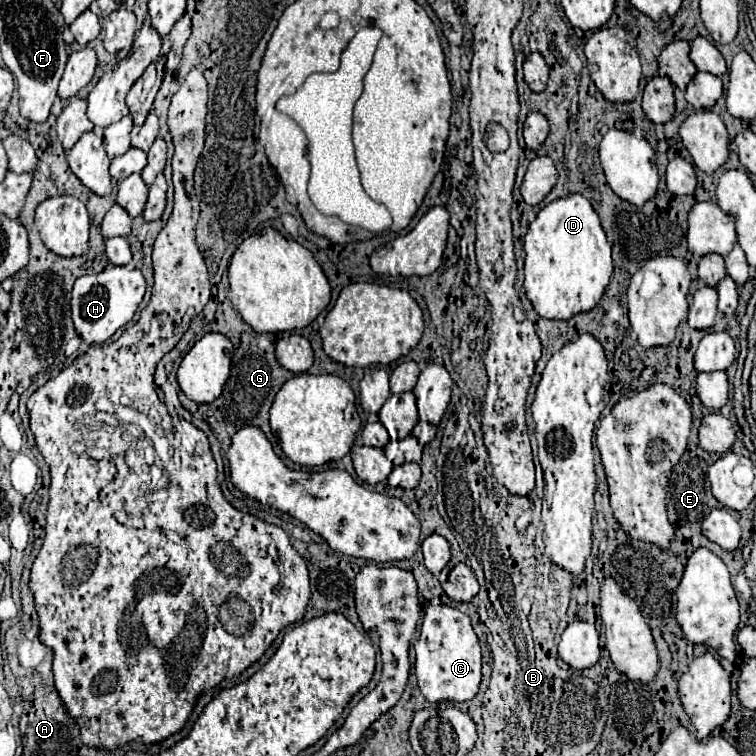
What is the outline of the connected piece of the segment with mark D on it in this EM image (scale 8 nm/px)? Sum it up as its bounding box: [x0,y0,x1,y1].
[523,193,613,319]

